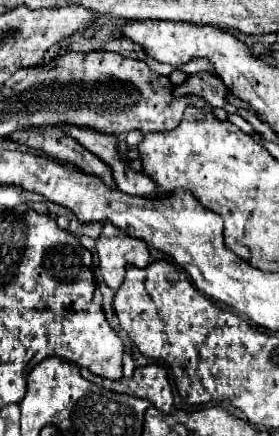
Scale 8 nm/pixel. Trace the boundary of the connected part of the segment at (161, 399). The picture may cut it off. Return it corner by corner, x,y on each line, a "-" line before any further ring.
160,365
136,367
134,375
128,379
128,393
152,401
152,405
162,413
170,413
172,387
166,369

